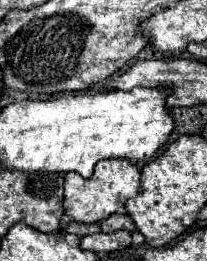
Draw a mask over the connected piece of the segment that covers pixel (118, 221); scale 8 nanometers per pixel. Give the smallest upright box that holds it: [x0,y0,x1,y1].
[100,211,136,233]

